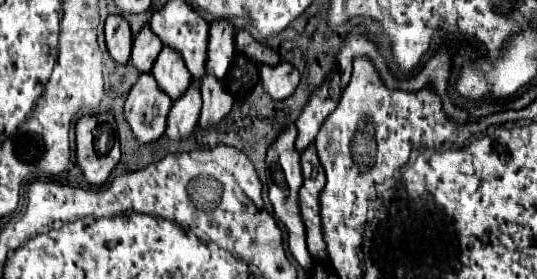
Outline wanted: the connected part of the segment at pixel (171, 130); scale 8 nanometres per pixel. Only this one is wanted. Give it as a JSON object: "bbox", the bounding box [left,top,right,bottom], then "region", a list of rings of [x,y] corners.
{"bbox":[166,80,200,140],"region":[[[192,80],[190,88],[172,102],[170,116],[166,120],[166,136],[182,140],[192,134],[200,116],[200,80]]]}

